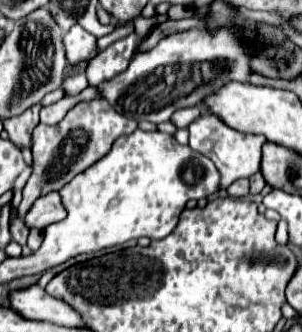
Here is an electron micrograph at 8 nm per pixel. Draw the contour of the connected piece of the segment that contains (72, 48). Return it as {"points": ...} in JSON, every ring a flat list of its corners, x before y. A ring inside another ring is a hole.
{"points":[[74,25,66,35,64,35,64,49,66,49,66,59,70,65,90,59,96,55,96,37,88,33,84,27]]}

